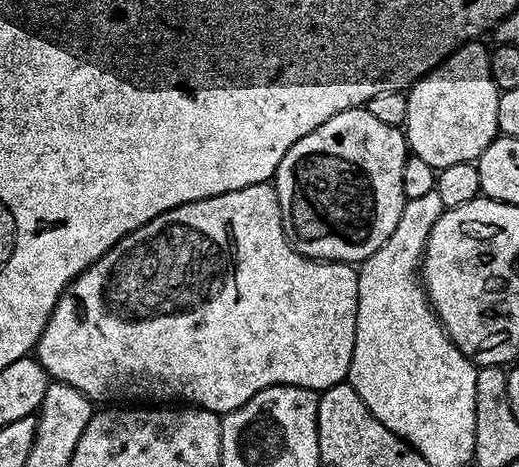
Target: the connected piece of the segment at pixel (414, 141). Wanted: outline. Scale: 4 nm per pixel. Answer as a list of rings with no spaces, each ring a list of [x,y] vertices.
[[[474,40],[458,46],[405,94],[405,141],[412,157],[431,164],[433,170],[451,168],[451,164],[476,163],[478,156],[499,137],[498,109],[502,91],[491,76],[490,47],[481,42],[484,41]]]

